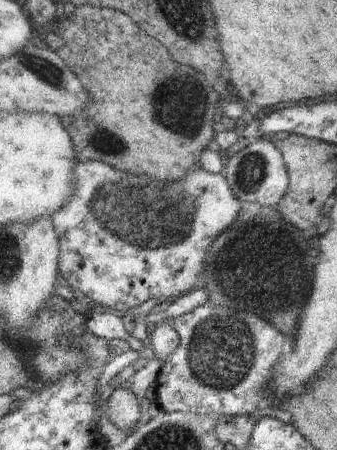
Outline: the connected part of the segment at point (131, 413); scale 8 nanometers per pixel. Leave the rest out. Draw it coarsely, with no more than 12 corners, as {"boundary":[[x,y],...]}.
{"boundary":[[118,387],[107,399],[105,417],[122,430],[140,420],[140,401]]}

